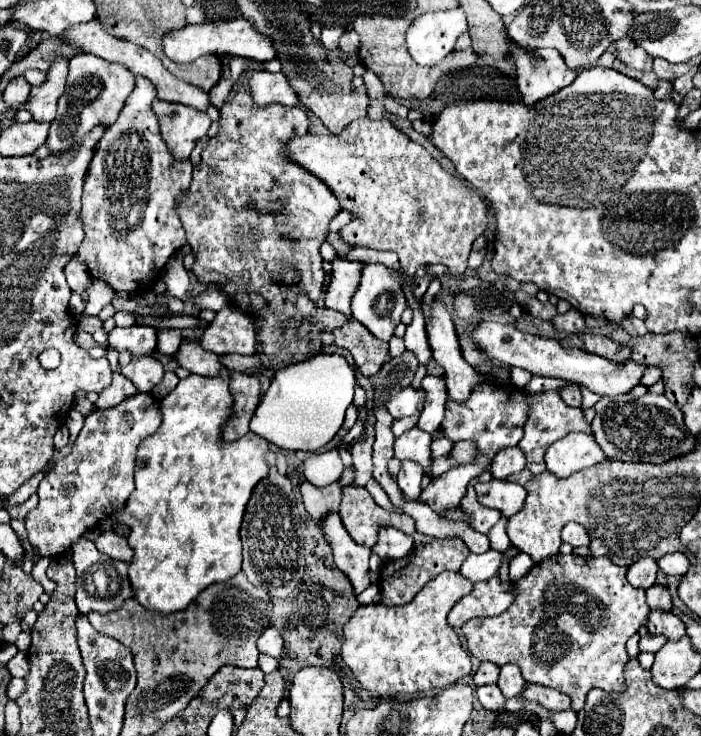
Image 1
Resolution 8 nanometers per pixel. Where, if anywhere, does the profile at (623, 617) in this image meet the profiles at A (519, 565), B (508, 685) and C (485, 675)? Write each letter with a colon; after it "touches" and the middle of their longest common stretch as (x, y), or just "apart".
A: touches (524, 575)
B: touches (519, 669)
C: touches (491, 661)

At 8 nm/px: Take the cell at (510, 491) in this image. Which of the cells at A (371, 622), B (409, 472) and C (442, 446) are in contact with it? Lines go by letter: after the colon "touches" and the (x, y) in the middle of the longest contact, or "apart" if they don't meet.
A: apart
B: apart
C: apart

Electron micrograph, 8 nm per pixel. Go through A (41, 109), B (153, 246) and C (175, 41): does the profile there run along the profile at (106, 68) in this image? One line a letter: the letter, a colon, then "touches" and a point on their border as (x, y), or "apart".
A: touches (63, 91)
B: touches (124, 103)
C: apart

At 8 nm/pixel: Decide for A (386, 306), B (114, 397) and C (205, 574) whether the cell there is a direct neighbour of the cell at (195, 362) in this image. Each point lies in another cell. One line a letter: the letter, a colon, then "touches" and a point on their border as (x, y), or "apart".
A: apart
B: apart
C: touches (206, 375)

